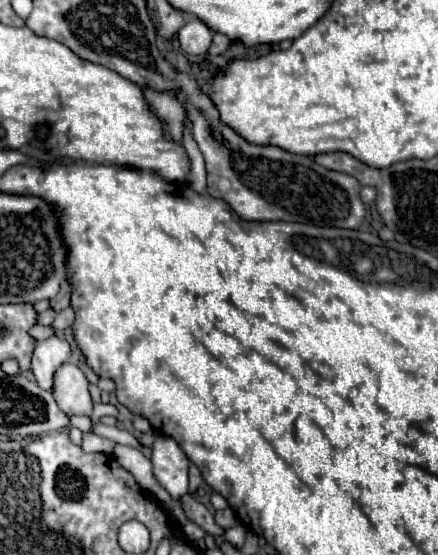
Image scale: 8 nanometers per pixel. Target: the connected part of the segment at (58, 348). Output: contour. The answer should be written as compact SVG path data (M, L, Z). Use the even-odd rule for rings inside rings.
M59 337L35 341L35 349L31 357L31 371L33 371L37 385L51 391L55 369L61 363L65 363L69 357L71 357L71 347L67 341Z

